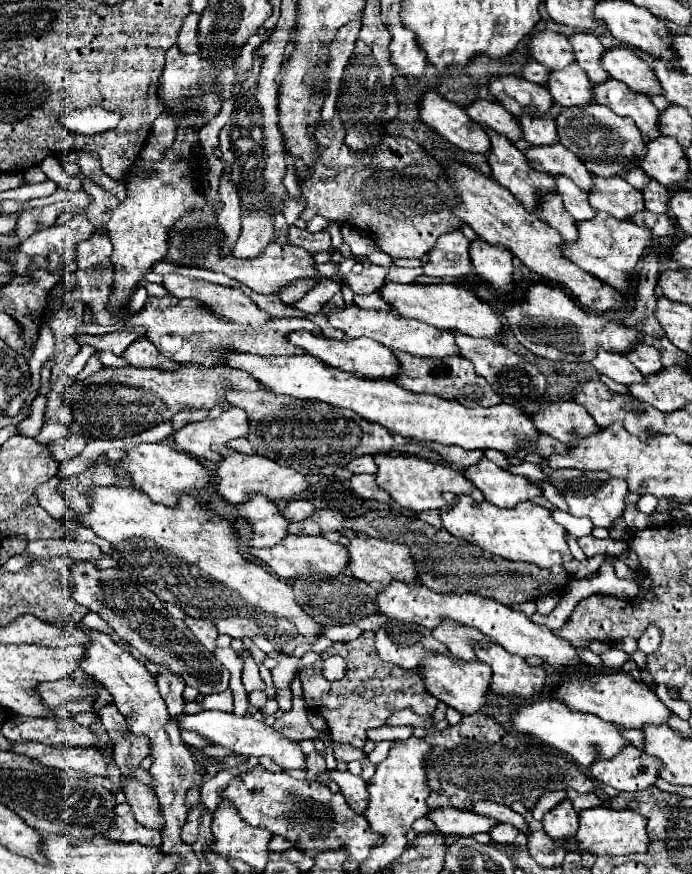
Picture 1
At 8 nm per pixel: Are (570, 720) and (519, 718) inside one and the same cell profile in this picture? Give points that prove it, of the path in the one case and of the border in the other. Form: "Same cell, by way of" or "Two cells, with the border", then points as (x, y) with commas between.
Same cell, by way of (540, 725)

